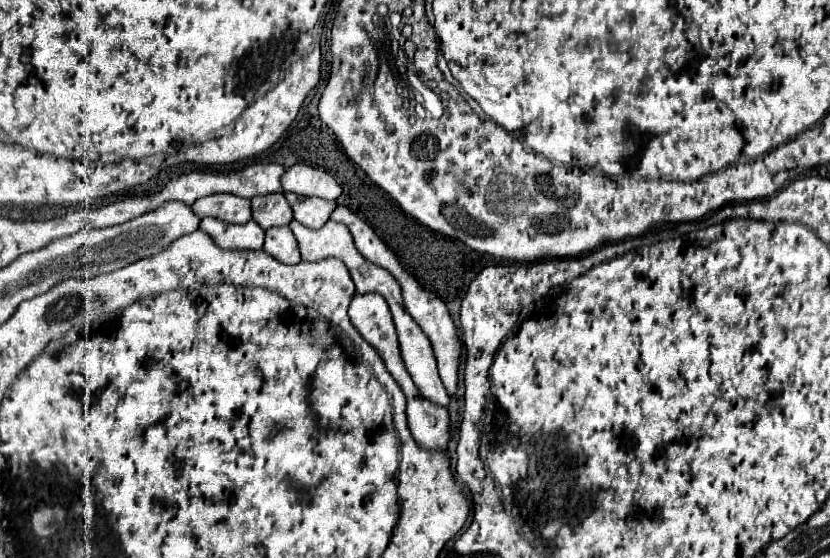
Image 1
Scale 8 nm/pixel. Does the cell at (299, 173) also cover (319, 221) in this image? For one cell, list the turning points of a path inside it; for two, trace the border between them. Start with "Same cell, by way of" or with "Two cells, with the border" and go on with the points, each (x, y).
Two cells, with the border (284, 193), (293, 192), (296, 194), (301, 194), (302, 196), (317, 196), (329, 201), (336, 201)

